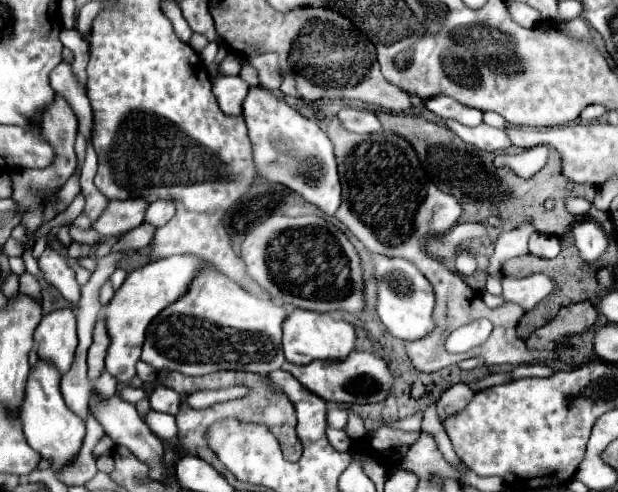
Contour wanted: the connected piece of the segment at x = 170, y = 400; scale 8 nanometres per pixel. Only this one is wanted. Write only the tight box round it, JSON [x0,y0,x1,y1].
[149,386,183,416]

